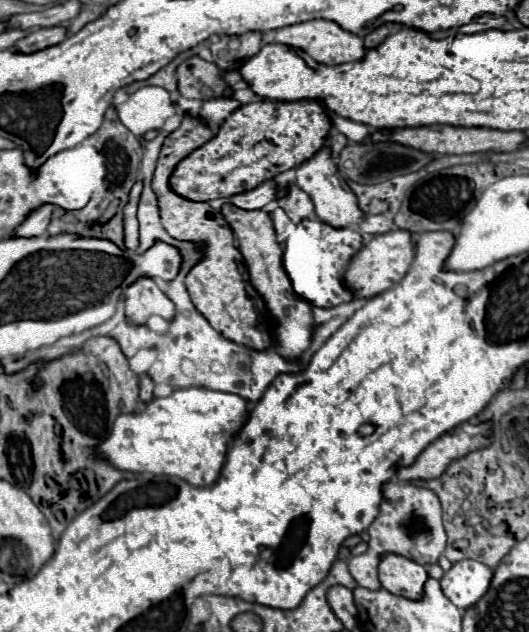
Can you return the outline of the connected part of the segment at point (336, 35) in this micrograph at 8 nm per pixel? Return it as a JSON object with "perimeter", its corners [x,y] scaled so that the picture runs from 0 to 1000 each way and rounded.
{"perimeter":[[[595,30],[595,33],[577,33],[565,40],[535,43],[520,52],[520,65],[558,74],[558,78],[573,78],[584,90],[592,90],[607,103],[645,103],[645,100],[660,100],[660,97],[682,97],[694,84],[682,59],[656,52],[652,46],[645,46],[641,40],[633,40],[629,33],[618,33],[618,30]]]}

